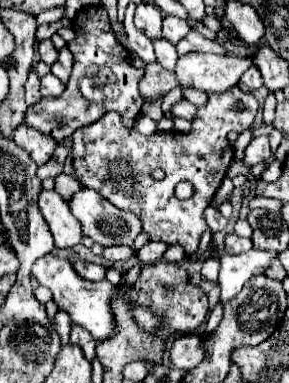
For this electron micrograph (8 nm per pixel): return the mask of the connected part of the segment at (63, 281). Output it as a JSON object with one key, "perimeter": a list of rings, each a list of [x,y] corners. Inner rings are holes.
{"perimeter":[[[47,254],[43,258],[39,258],[33,268],[31,268],[31,276],[45,288],[51,290],[53,294],[53,302],[57,306],[57,310],[63,310],[69,314],[71,322],[85,328],[95,340],[101,338],[109,338],[109,334],[113,334],[113,314],[109,314],[109,298],[113,298],[113,294],[117,294],[115,286],[109,284],[107,280],[101,282],[89,282],[85,278],[81,278],[73,266],[63,260],[57,258],[53,254]]]}

